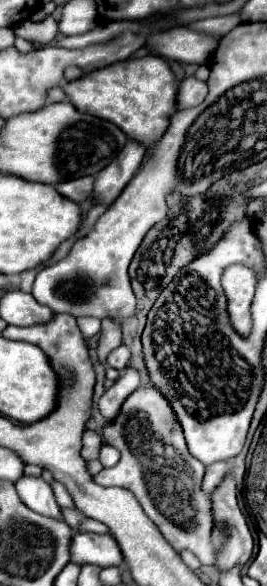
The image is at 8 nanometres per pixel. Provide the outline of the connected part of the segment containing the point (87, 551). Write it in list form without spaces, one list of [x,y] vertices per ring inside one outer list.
[[[73,534],[71,562],[97,564],[101,568],[121,566],[121,550],[111,534]]]

